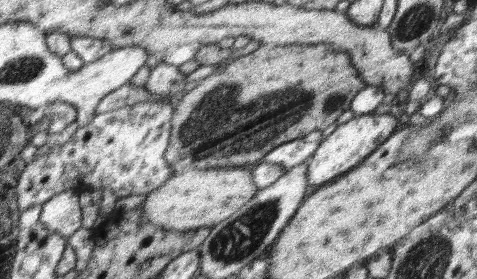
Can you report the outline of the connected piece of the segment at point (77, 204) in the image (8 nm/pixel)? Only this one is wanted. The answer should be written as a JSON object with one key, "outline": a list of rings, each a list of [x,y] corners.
{"outline":[[[76,189],[50,199],[43,207],[40,221],[64,237],[72,238],[84,226],[81,194],[82,191]]]}

